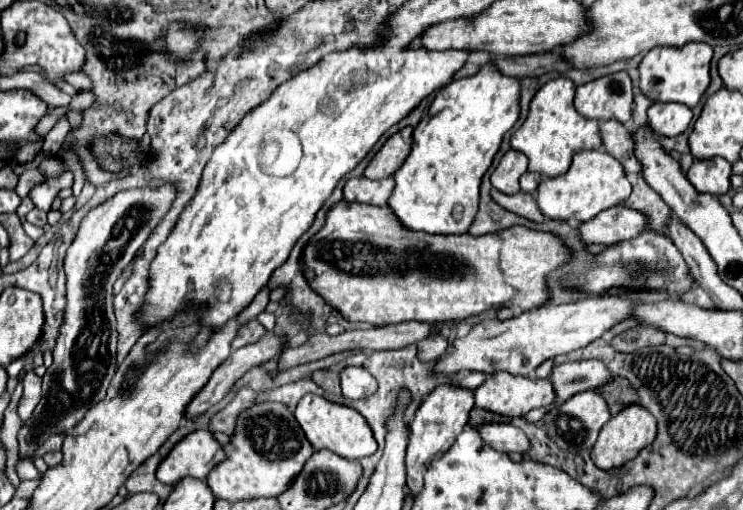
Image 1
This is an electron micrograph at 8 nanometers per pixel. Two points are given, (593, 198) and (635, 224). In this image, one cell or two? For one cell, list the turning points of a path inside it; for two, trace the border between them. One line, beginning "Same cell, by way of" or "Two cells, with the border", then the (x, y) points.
Two cells, with the border (577, 225), (578, 223), (588, 222), (589, 220), (596, 218), (601, 212), (604, 212), (609, 208), (621, 205)

